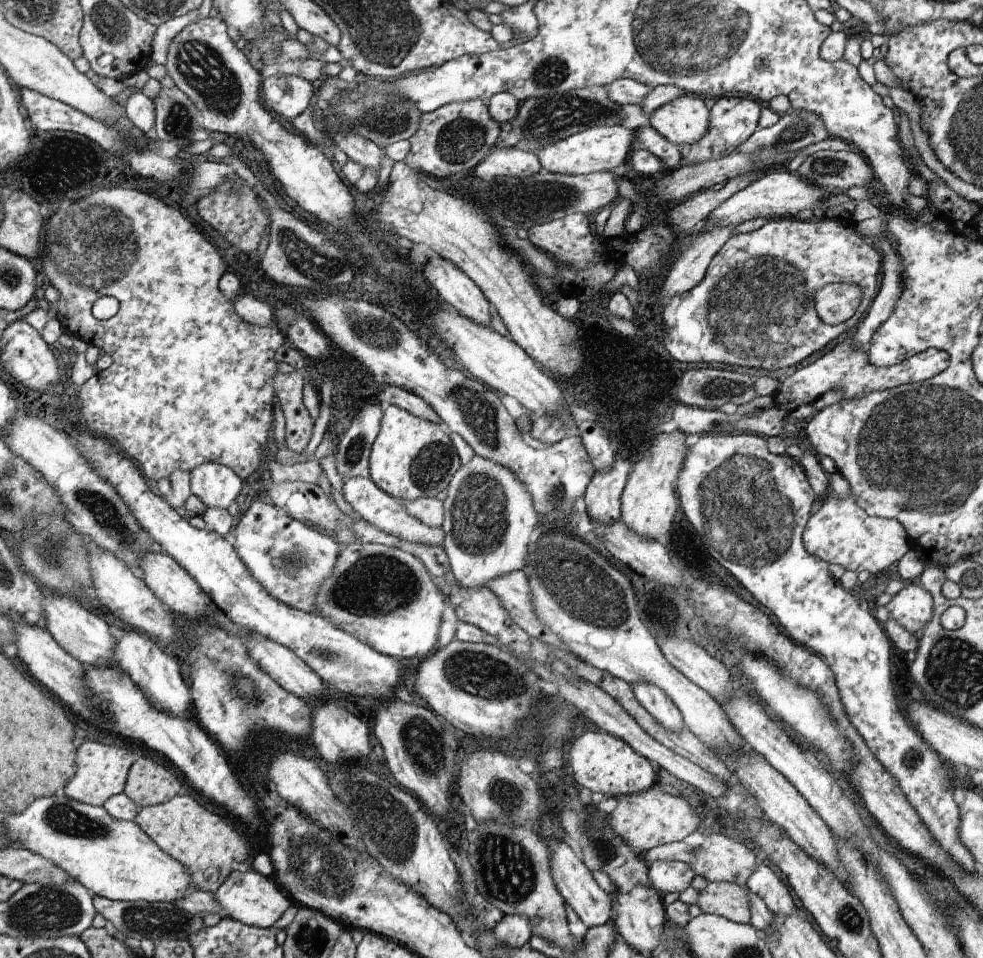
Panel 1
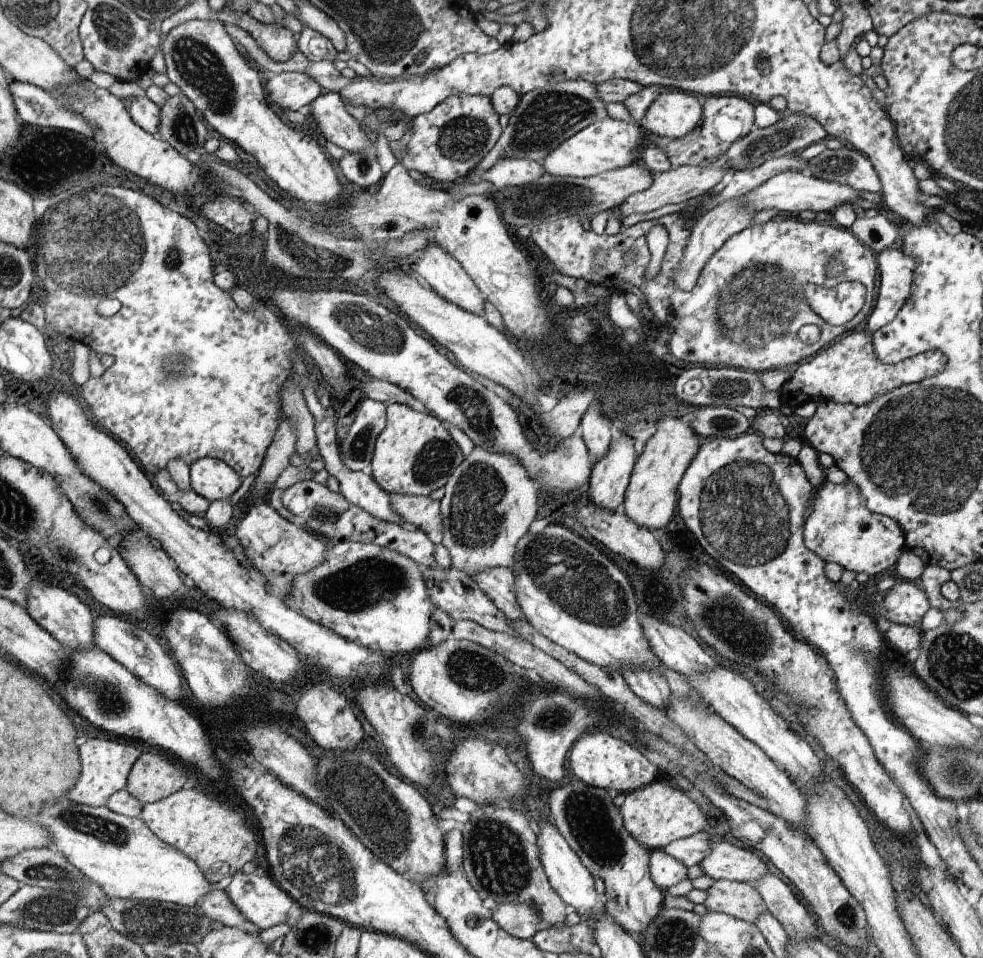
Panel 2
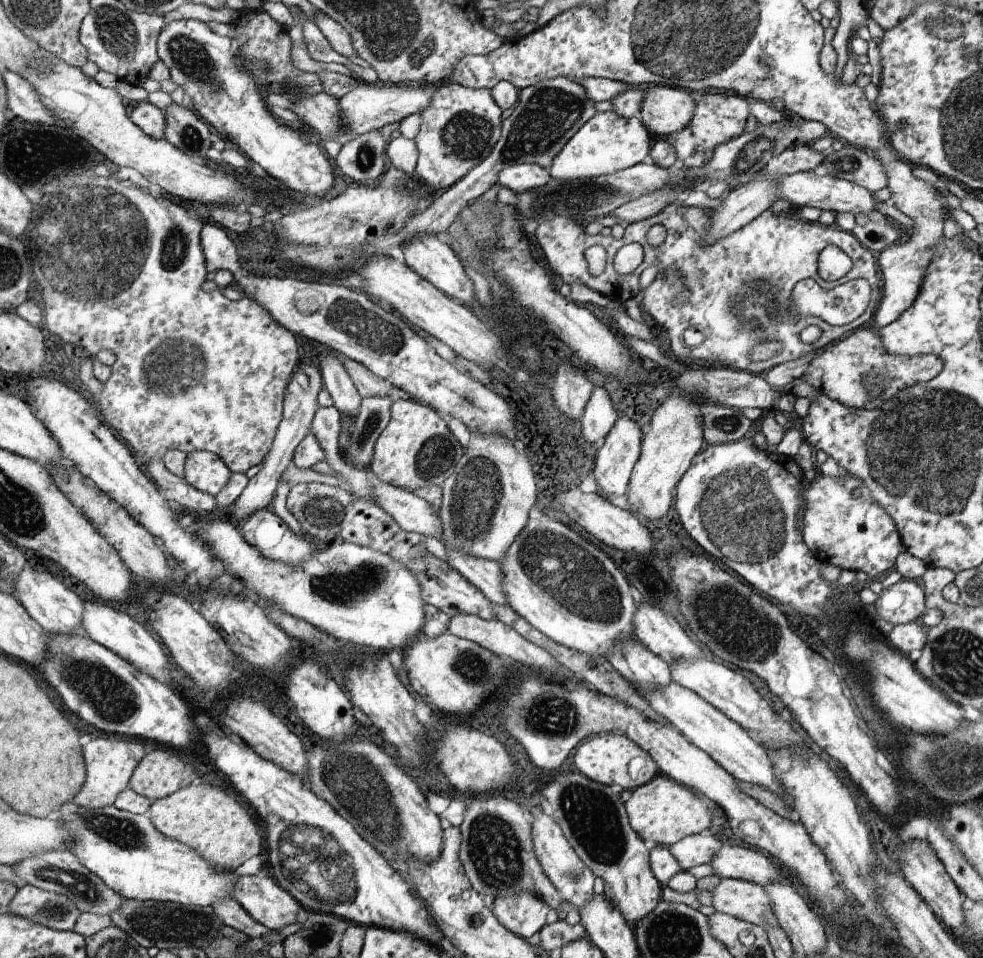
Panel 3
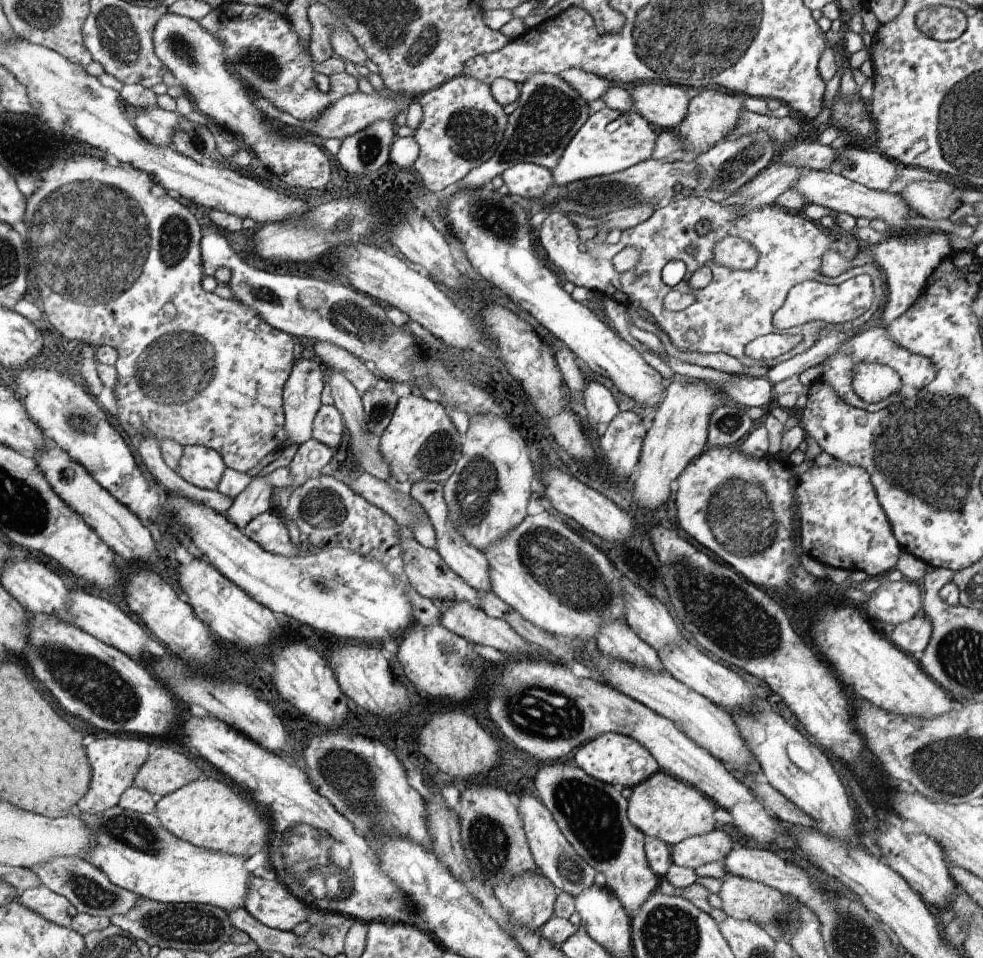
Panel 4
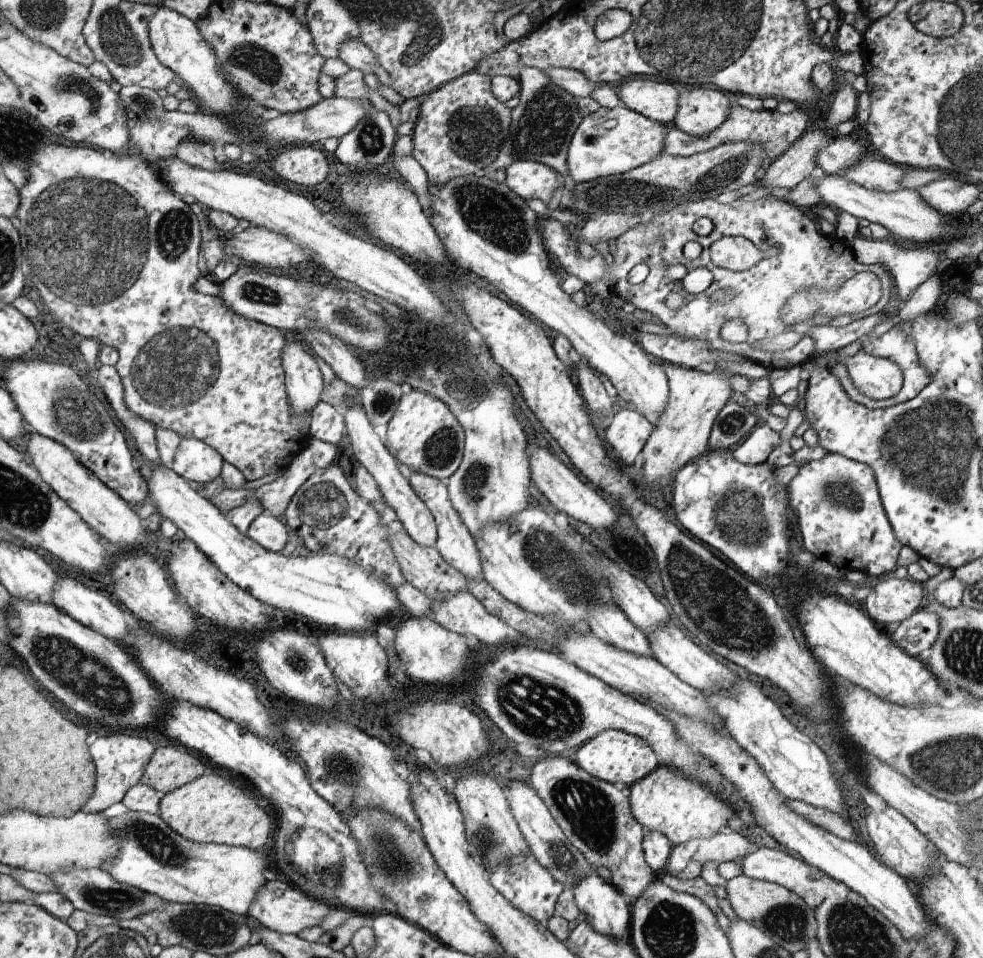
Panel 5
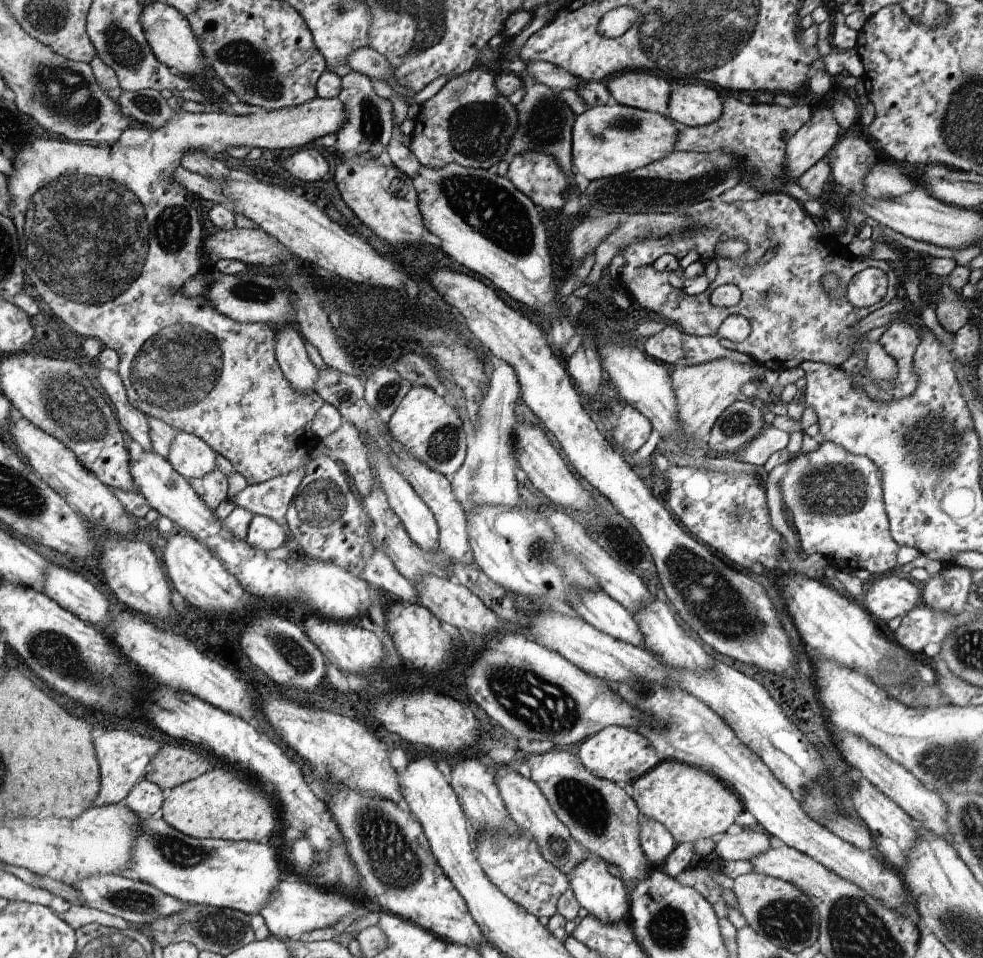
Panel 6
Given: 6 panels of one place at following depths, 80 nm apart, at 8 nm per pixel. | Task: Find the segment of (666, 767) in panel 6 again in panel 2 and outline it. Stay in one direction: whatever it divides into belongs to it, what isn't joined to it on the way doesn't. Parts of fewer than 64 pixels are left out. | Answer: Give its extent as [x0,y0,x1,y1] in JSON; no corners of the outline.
[619,782,709,849]

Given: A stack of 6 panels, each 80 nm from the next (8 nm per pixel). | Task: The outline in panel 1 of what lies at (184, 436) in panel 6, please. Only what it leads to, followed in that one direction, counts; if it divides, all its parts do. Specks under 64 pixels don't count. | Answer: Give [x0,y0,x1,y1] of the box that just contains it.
[189,462,243,508]

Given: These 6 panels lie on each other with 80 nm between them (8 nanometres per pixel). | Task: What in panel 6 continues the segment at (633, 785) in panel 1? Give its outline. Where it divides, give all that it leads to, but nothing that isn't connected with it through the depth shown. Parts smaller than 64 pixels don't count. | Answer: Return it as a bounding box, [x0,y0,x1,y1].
[577,725,663,785]

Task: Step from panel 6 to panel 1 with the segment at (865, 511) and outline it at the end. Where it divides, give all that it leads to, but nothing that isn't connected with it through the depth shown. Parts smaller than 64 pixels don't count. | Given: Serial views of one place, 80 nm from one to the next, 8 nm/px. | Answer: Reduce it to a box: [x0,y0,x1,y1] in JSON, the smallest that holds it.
[802,490,909,575]

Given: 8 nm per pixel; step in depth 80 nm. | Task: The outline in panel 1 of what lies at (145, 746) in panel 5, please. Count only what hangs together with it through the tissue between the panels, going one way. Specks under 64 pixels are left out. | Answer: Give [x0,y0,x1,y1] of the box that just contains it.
[64,740,134,806]

